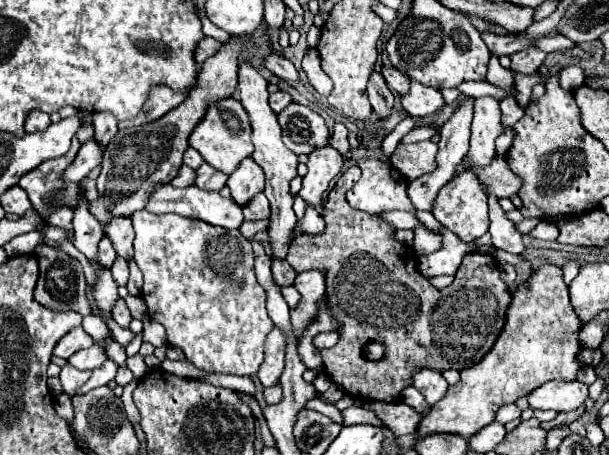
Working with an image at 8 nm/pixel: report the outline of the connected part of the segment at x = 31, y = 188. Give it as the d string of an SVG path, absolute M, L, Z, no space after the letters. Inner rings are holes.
M74 138L74 140L72 140L72 146L70 146L70 150L68 150L68 154L64 154L64 156L60 156L60 158L54 158L54 160L48 160L48 162L42 162L36 170L30 170L30 172L24 174L24 178L20 180L20 188L26 190L26 194L28 194L28 198L30 198L30 202L32 202L32 206L34 206L34 210L48 222L48 226L66 230L70 242L72 242L72 238L74 238L72 216L74 216L74 210L76 210L76 206L78 206L80 200L74 200L74 198L76 198L76 186L70 184L70 182L68 182L68 192L58 192L58 190L64 188L64 180L62 180L64 170L72 164L72 160L76 158L78 150L80 150L80 142L78 142L78 138ZM60 208L68 208L68 212L62 214Z

